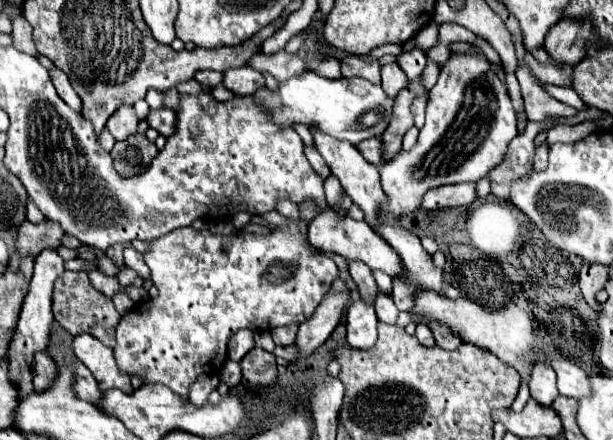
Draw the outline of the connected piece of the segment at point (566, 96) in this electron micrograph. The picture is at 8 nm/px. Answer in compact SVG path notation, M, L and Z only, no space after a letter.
M543 84L543 88L555 99L568 104L579 111L589 108L589 106L582 101L572 87L560 87L552 84Z

